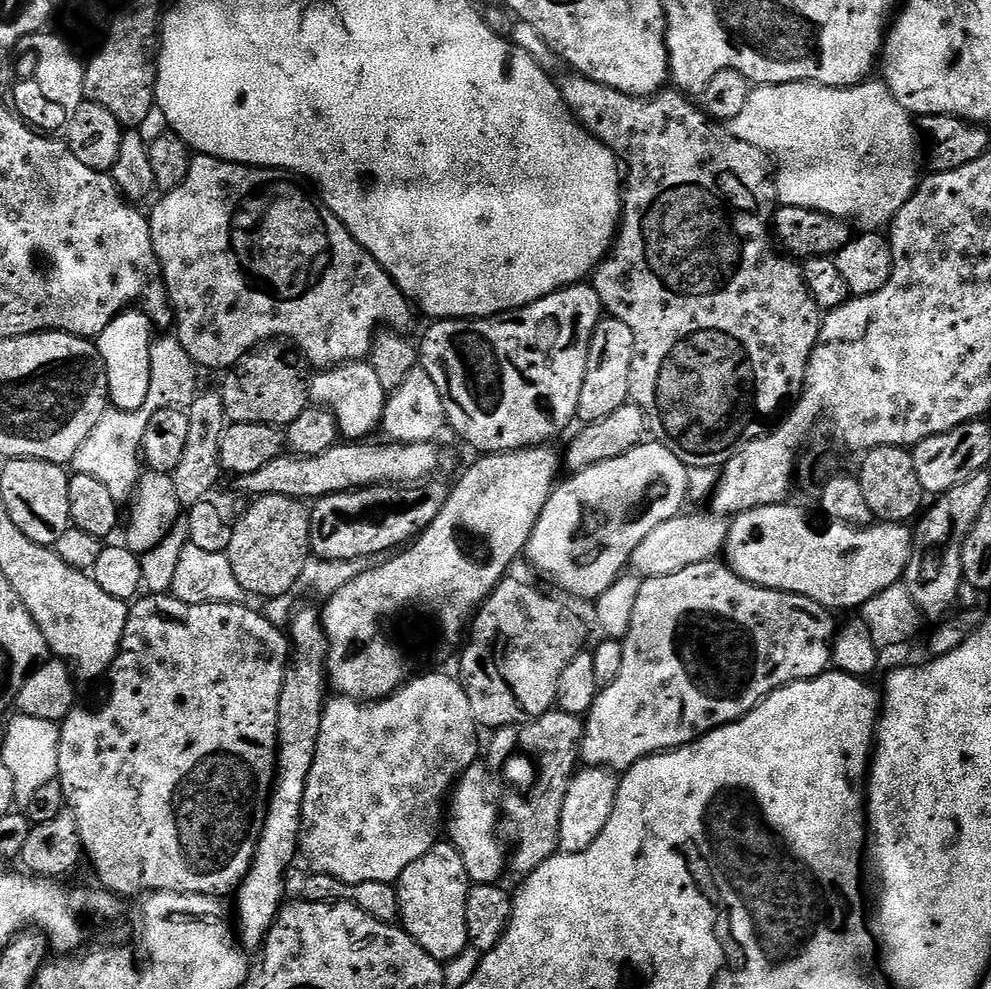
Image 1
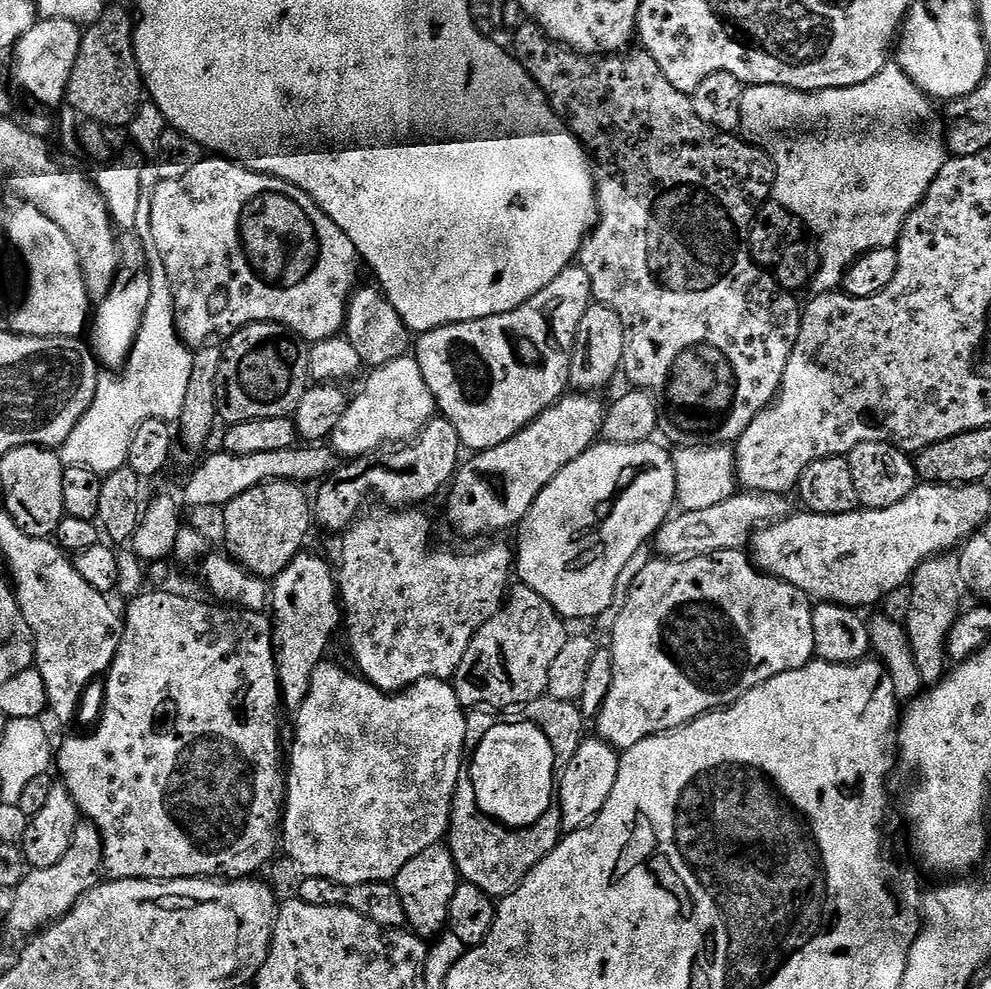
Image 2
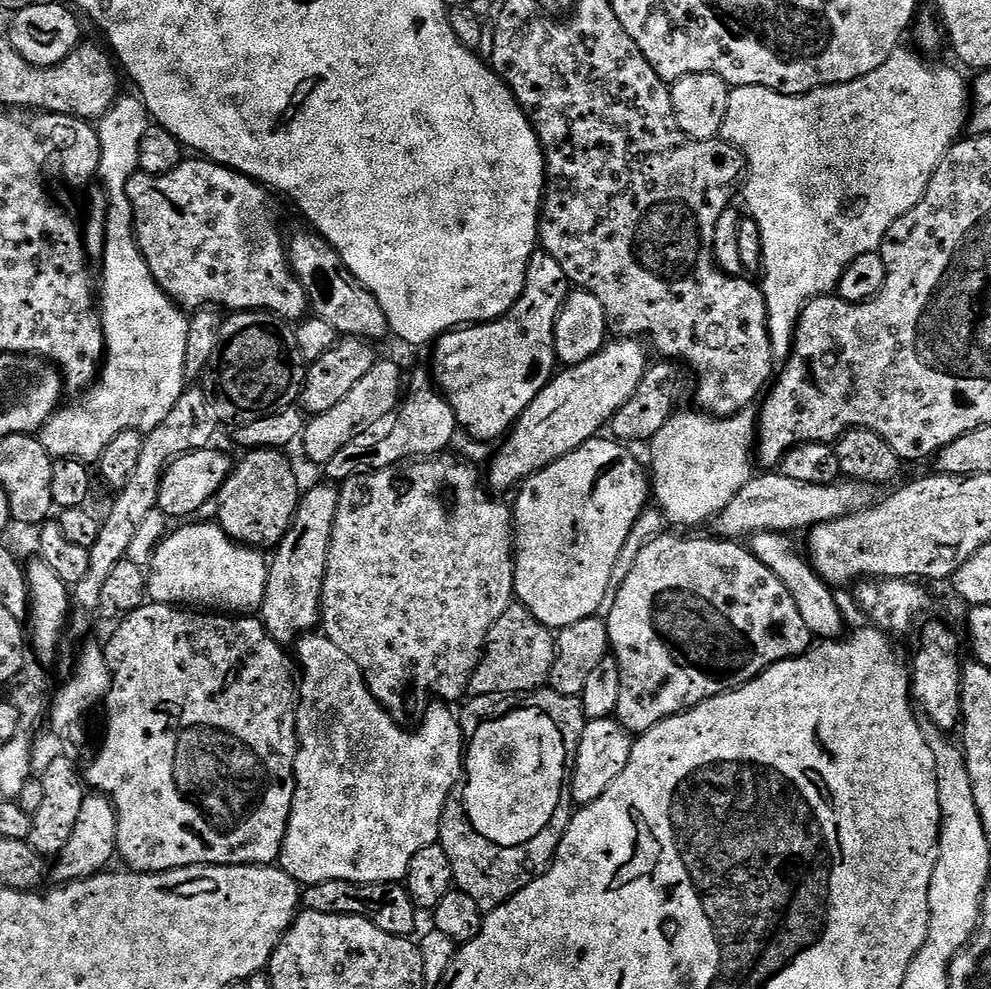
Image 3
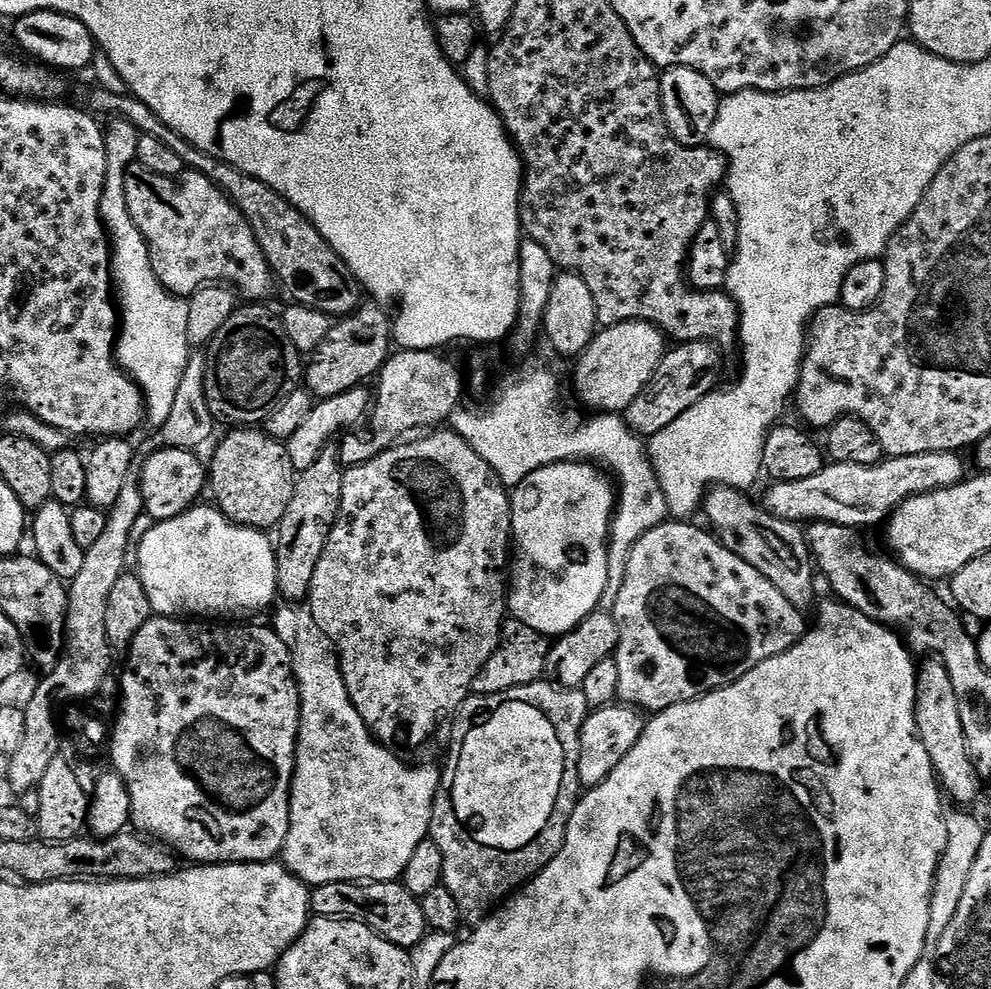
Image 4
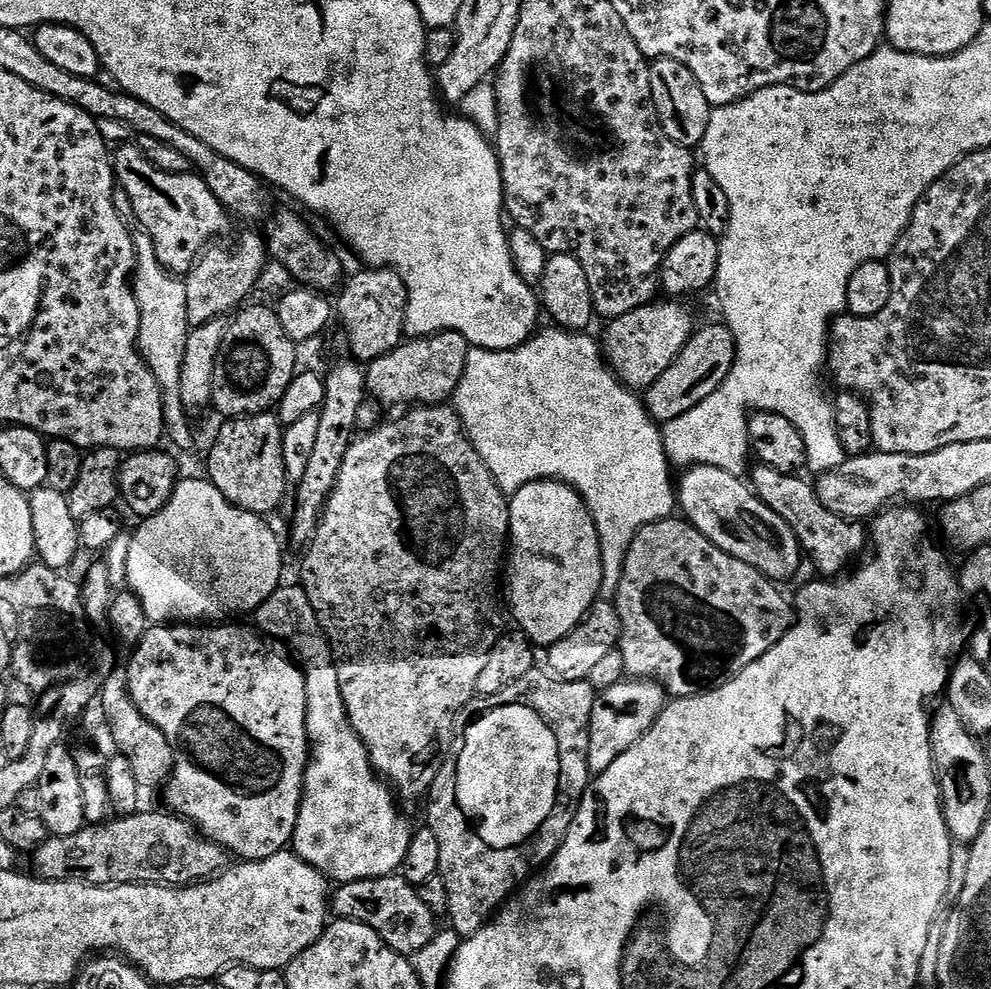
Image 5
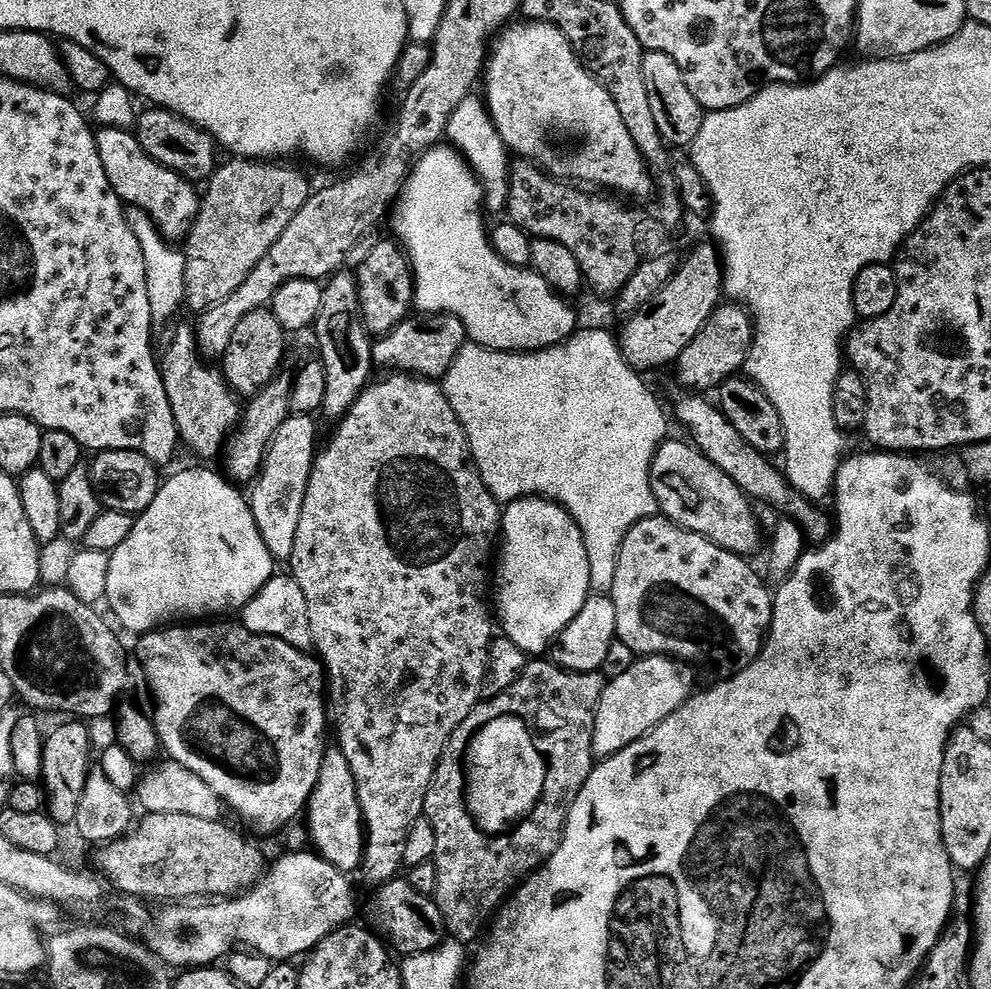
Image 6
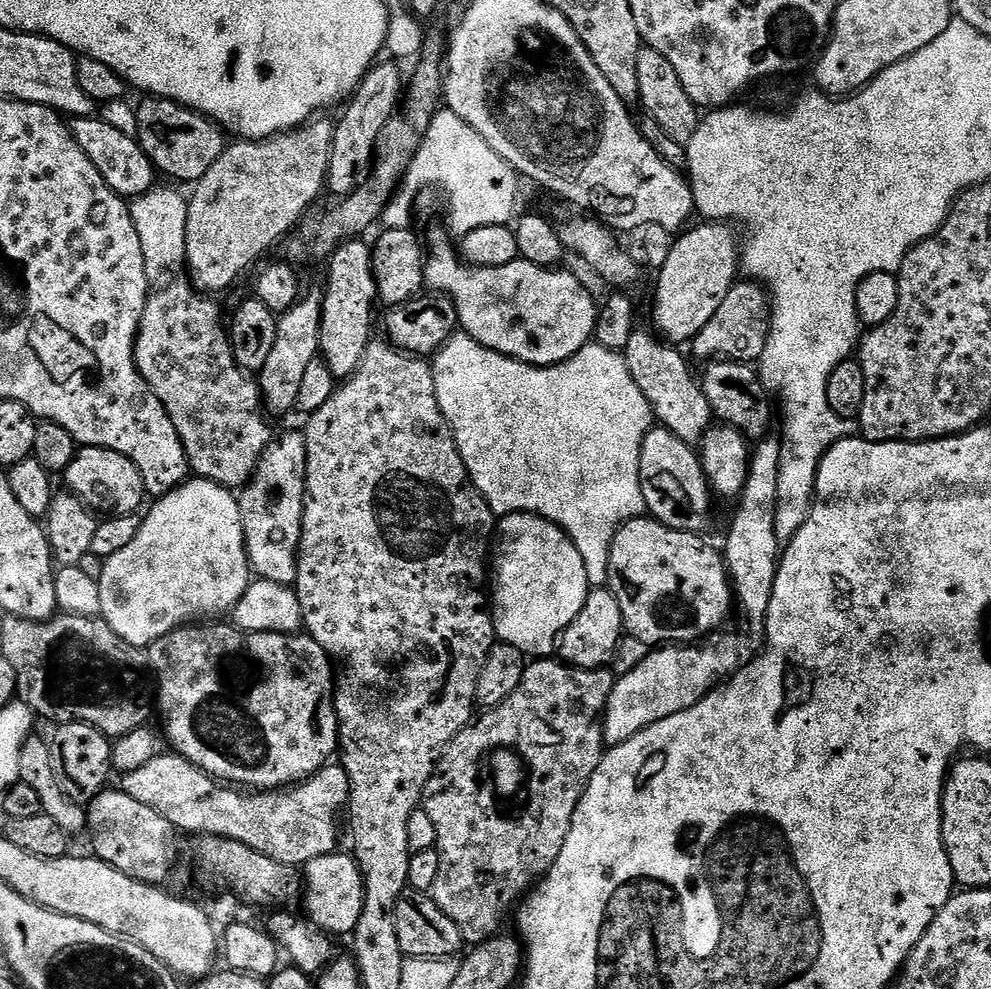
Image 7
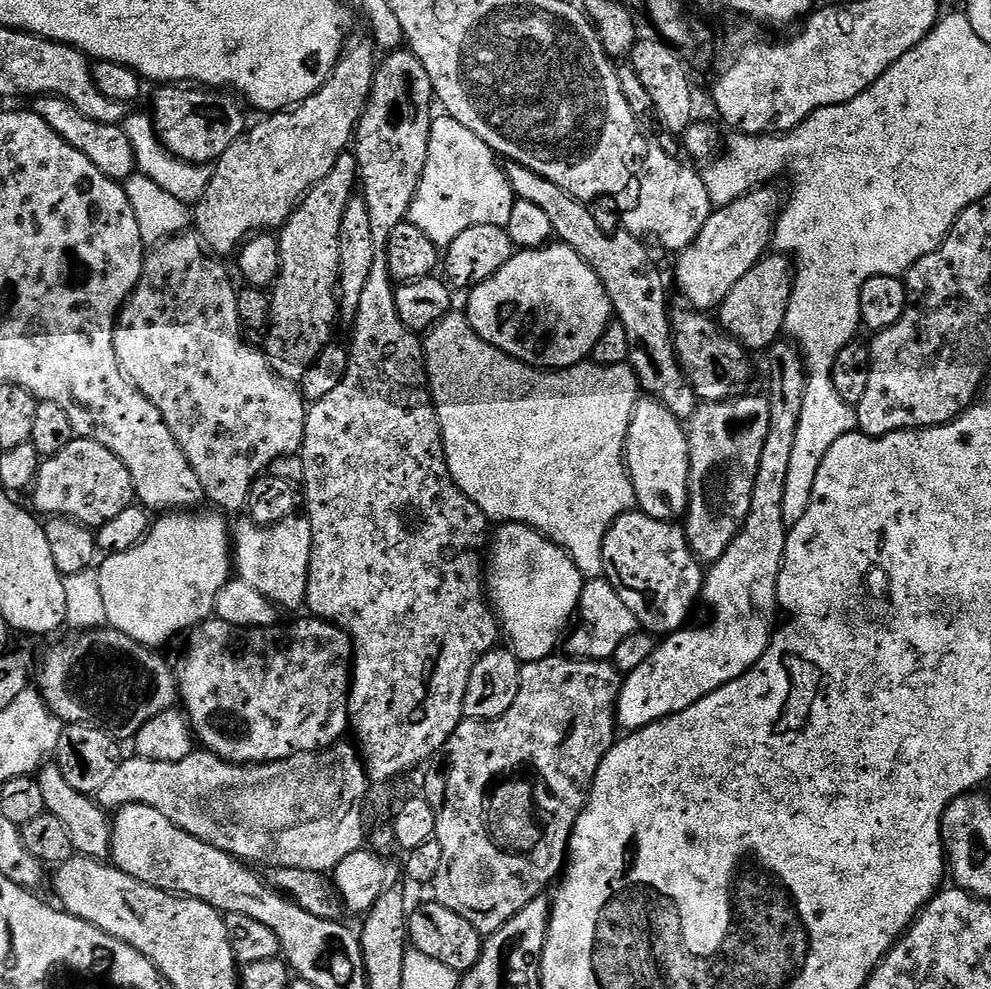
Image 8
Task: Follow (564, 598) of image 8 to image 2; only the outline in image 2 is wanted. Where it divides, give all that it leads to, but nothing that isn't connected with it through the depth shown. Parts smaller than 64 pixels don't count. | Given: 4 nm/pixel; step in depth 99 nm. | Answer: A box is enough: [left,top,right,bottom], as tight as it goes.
[514,442,678,621]

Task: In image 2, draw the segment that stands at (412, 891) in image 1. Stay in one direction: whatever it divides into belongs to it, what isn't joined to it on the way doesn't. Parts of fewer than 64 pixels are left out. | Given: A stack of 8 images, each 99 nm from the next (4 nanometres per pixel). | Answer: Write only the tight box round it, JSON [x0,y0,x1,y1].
[394,843,461,938]

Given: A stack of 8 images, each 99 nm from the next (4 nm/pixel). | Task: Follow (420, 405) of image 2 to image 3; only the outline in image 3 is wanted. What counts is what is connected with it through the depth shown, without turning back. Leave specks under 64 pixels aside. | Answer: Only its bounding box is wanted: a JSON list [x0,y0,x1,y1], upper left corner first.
[302,359,401,466]

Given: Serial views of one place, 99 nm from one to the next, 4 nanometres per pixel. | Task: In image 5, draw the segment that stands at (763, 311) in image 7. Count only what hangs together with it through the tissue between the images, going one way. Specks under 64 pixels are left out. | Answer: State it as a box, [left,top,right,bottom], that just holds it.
[643,322,736,425]

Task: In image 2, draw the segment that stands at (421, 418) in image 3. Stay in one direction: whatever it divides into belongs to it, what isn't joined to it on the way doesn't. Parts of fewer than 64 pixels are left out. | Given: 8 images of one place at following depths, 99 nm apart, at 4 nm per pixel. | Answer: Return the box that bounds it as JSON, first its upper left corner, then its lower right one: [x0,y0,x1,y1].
[314,418,462,534]

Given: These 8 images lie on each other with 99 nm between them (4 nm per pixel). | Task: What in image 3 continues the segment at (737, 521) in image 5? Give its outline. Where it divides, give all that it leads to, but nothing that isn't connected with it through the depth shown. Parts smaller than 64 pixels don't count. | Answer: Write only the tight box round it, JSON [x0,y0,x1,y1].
[750,532,845,641]

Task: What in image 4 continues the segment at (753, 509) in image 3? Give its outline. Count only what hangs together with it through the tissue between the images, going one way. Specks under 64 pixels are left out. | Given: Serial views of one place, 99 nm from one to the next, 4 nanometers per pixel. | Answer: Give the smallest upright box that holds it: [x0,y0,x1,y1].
[762,452,965,530]

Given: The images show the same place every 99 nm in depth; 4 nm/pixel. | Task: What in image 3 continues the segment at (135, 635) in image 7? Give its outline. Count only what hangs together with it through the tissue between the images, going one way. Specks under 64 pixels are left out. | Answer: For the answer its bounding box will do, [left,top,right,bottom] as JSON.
[147,522,269,614]

